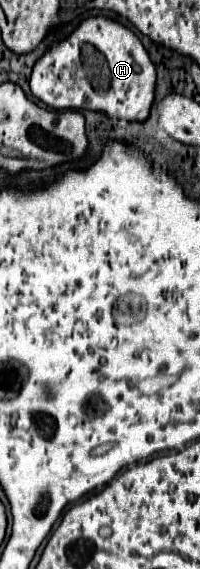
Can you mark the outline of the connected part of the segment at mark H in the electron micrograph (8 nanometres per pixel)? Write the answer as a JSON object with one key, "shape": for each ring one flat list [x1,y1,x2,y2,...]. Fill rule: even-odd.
{"shape":[[91,16,63,40,53,42,35,62,31,72,31,92,55,110,101,110,111,118,145,120,155,92,155,66,141,40,121,22],[83,46,93,46,93,54,81,56]]}

